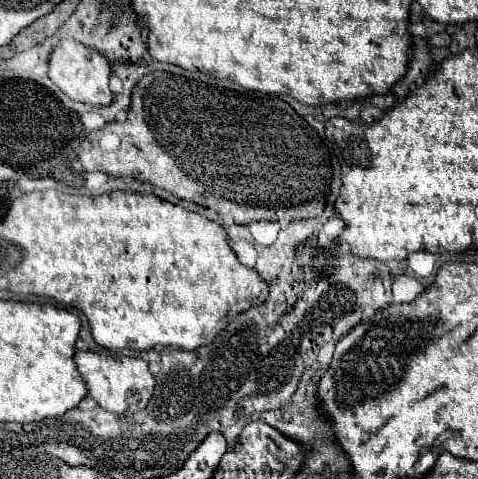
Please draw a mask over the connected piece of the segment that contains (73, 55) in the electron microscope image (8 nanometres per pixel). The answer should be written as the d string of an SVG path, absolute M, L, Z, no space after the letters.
M70 39L60 41L60 45L50 55L50 79L74 101L82 101L88 105L110 105L114 95L110 91L110 73L112 65L100 51L92 47L82 47L82 43L74 43Z

